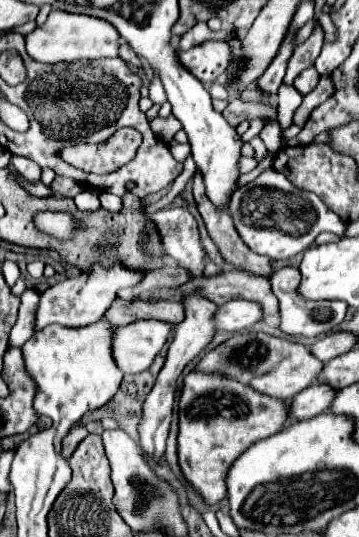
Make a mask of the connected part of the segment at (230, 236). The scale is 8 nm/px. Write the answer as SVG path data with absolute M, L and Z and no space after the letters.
M200 172L194 176L194 200L198 204L198 212L208 228L210 238L214 240L214 244L218 246L218 250L222 252L226 262L232 262L252 274L260 274L260 276L272 274L272 268L270 268L272 260L268 256L260 256L260 254L252 252L238 236L228 212L226 210L218 212L212 206L212 202L206 198Z

